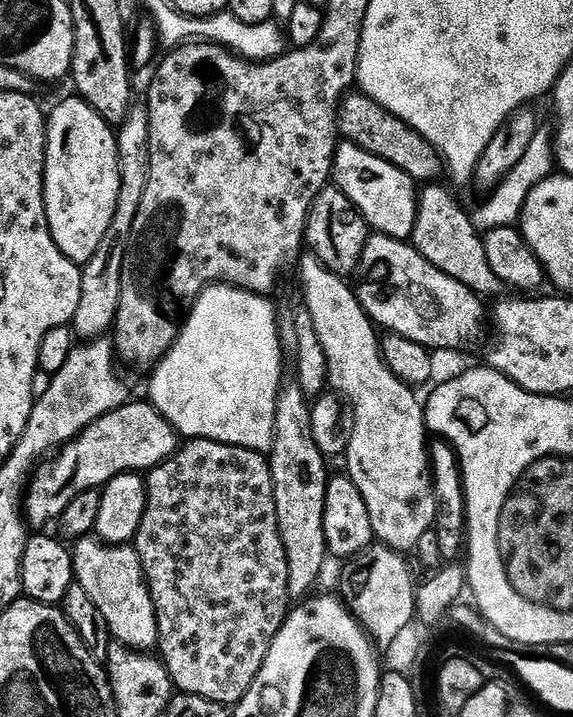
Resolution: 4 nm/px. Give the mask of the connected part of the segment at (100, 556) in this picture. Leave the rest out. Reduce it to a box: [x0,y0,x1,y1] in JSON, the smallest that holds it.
[71,535,160,653]

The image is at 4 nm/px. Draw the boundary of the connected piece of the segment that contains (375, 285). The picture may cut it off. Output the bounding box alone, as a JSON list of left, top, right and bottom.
[356,234,485,350]

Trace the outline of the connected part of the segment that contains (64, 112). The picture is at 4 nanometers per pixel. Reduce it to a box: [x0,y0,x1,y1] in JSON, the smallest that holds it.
[44,98,120,264]

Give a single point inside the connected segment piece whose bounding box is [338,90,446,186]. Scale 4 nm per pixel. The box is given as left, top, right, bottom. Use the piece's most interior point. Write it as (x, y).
(361, 121)

